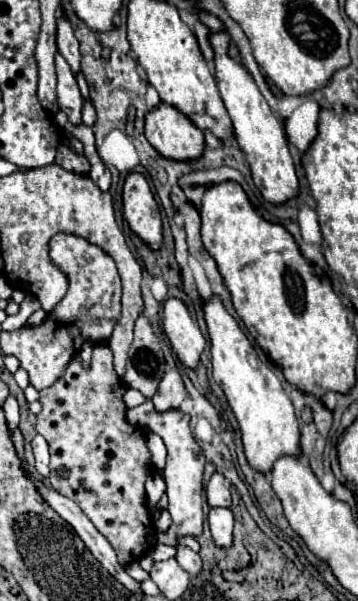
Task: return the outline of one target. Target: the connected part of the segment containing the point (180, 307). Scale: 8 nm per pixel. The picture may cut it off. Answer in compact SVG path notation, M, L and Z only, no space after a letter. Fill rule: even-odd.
M169 297L163 309L163 331L171 341L179 361L185 367L195 369L199 363L199 355L205 349L205 337L191 317L185 303L177 297Z

